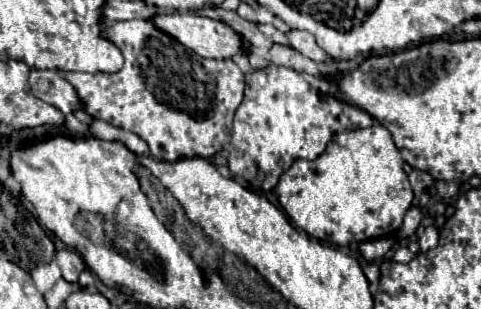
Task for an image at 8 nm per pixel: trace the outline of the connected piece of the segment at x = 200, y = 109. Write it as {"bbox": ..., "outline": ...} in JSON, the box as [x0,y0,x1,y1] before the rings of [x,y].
{"bbox":[66,19,244,161],"outline":[[[132,19],[104,25],[100,35],[112,41],[124,55],[124,65],[116,73],[78,73],[68,71],[66,79],[76,89],[82,109],[92,119],[102,119],[112,127],[136,133],[150,149],[150,153],[164,161],[178,161],[184,157],[212,157],[228,143],[232,117],[244,95],[244,75],[232,59],[202,59],[194,51],[182,47],[172,37],[158,31],[150,21]]]}

